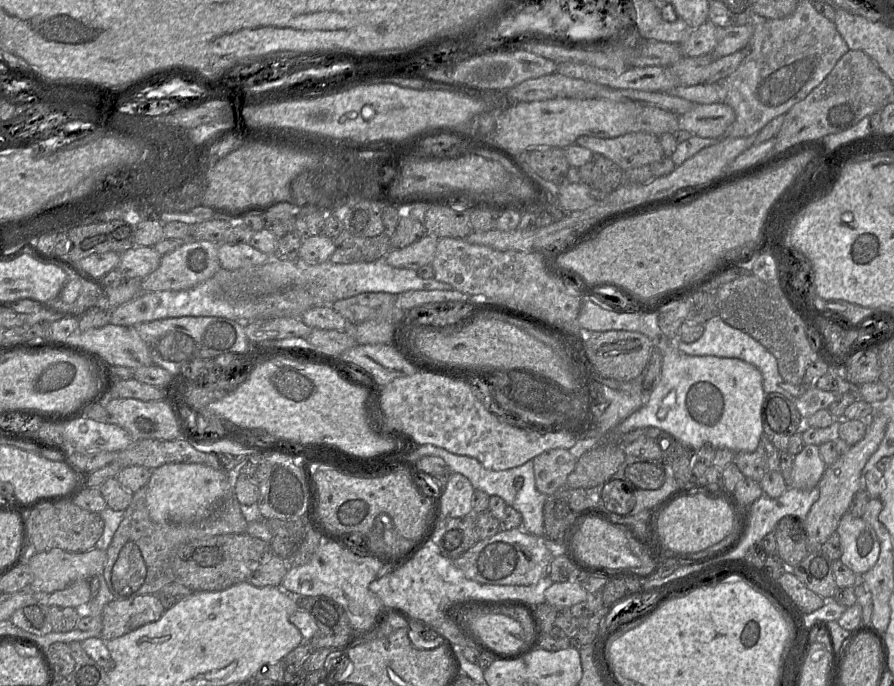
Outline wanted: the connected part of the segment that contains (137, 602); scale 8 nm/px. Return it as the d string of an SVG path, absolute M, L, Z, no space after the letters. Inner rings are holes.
M155 594L115 599L103 608L100 637L108 641L122 636L142 625L158 620L164 611Z

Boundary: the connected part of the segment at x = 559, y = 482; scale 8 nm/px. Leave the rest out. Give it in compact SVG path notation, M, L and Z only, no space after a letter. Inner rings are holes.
M568 449L544 451L533 459L536 488L545 495L553 495L562 488L577 460Z

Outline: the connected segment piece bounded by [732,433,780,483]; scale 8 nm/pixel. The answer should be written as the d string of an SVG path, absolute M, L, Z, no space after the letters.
M763 433L753 452L734 452L732 461L741 473L756 482L769 472L780 471L780 453Z

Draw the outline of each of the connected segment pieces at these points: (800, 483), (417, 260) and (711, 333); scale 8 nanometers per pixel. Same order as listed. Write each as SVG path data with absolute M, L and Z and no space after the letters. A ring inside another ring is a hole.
M804 445L800 453L794 456L792 486L799 490L811 490L816 487L826 469L820 456L819 446Z
M428 233L404 248L391 249L386 255L386 260L396 268L417 270L423 265L432 263L438 239L435 235Z
M719 315L714 316L704 324L704 332L698 340L692 343L685 343L678 338L676 340L676 345L681 352L691 356L737 358L752 364L762 374L763 390L766 394L780 393L793 403L795 402L795 397L781 387L781 384L784 382L784 380L779 374L775 357L750 335L739 329L729 326L721 319Z

